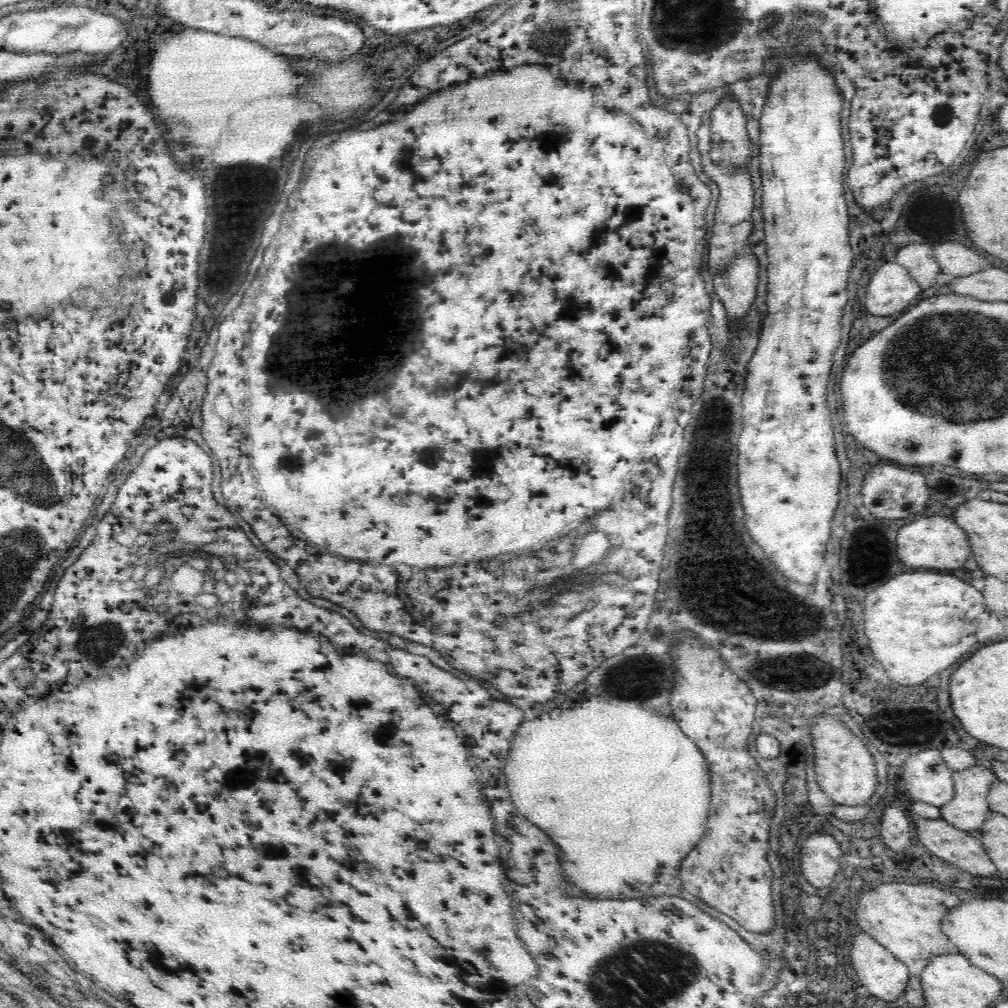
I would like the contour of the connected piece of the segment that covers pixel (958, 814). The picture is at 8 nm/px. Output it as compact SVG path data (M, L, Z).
M972 766L960 772L952 772L956 794L950 804L940 807L941 817L954 828L972 832L980 831L992 811L988 802L990 790L999 778L996 771Z

